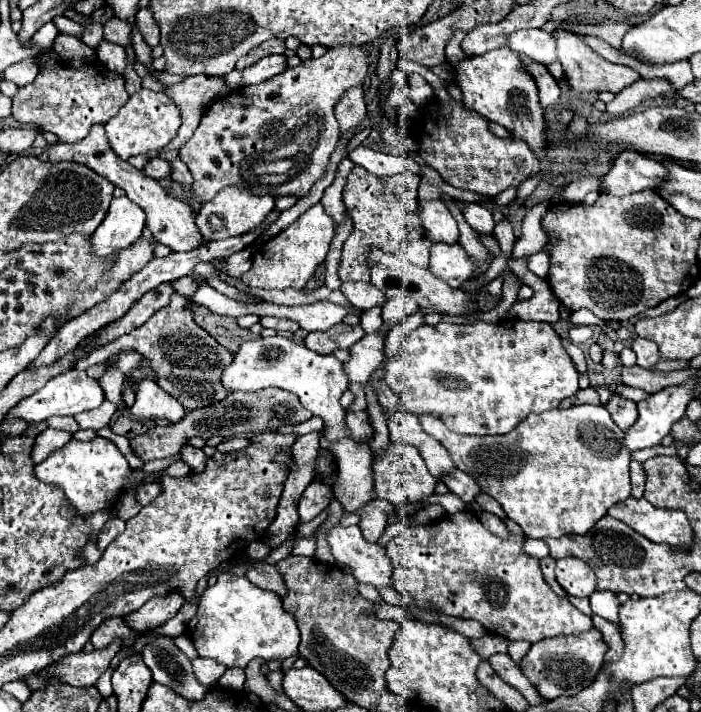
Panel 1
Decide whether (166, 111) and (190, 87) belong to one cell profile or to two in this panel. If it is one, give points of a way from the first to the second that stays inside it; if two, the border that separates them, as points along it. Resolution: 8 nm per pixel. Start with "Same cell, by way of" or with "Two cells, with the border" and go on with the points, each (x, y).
Two cells, with the border (164, 150), (171, 143), (171, 140), (173, 140), (173, 138), (177, 136), (179, 128), (182, 124), (182, 118), (179, 107), (166, 95), (166, 93)

